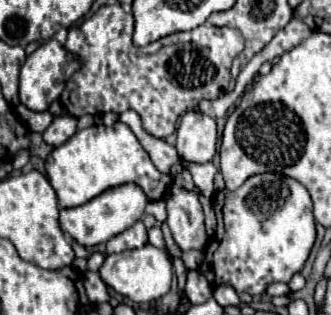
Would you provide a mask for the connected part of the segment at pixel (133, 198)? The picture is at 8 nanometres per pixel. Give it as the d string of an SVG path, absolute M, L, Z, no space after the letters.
M120 185L114 189L104 191L102 195L94 197L92 201L80 205L80 207L72 207L72 209L60 209L60 229L64 233L68 233L76 243L84 245L84 247L92 247L96 245L96 241L108 241L110 237L122 233L124 229L128 229L130 225L134 225L142 215L144 215L144 207L146 207L148 199L144 195L144 191L138 185Z

